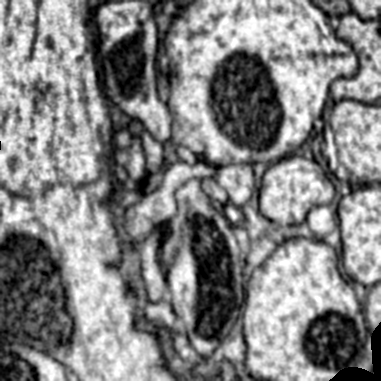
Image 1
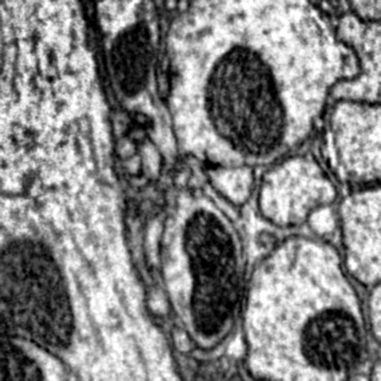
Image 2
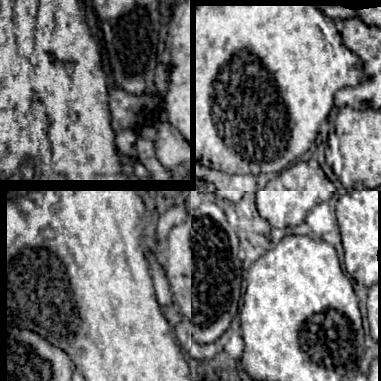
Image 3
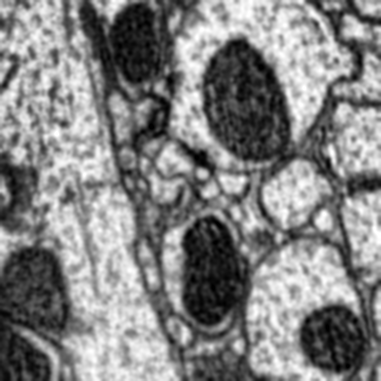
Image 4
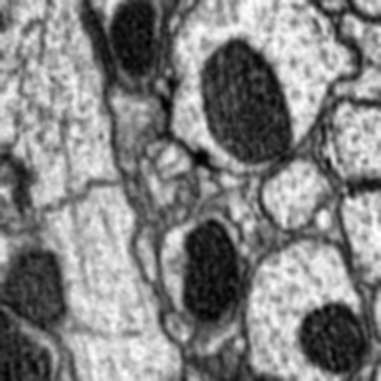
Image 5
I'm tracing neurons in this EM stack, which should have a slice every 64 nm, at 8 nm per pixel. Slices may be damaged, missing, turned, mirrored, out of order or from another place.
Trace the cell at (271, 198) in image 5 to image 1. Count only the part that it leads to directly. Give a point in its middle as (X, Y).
(292, 187)

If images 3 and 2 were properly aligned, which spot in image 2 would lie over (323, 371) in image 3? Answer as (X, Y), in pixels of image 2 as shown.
(326, 372)

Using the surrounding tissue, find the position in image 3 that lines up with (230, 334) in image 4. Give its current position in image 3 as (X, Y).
(227, 333)

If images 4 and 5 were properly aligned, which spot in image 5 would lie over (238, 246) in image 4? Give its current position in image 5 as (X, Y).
(238, 246)

